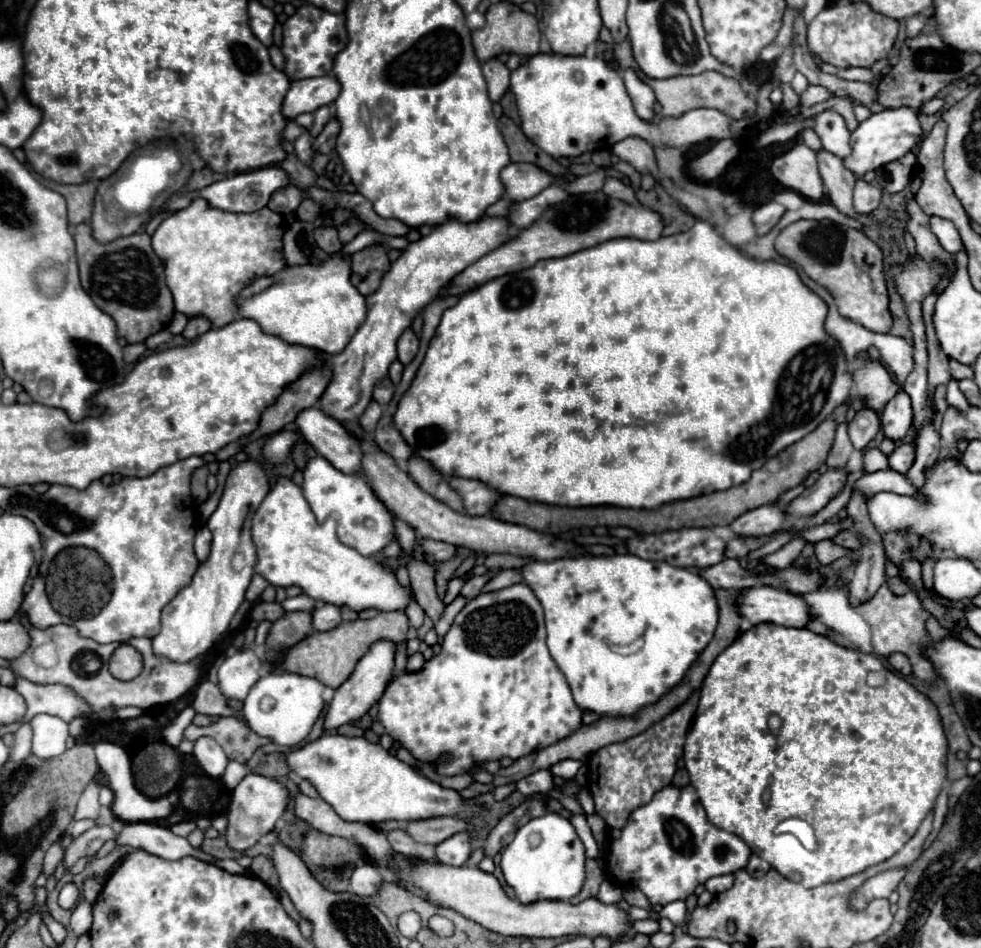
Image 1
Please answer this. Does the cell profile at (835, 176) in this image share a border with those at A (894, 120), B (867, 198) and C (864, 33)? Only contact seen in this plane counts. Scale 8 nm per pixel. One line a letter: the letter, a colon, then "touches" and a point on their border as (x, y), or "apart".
A: touches (848, 169)
B: touches (852, 201)
C: apart

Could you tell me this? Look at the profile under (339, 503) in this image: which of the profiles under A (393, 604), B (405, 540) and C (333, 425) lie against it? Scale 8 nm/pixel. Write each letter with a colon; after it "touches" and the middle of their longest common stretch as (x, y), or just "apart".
A: touches (351, 546)
B: touches (394, 527)
C: touches (335, 466)

